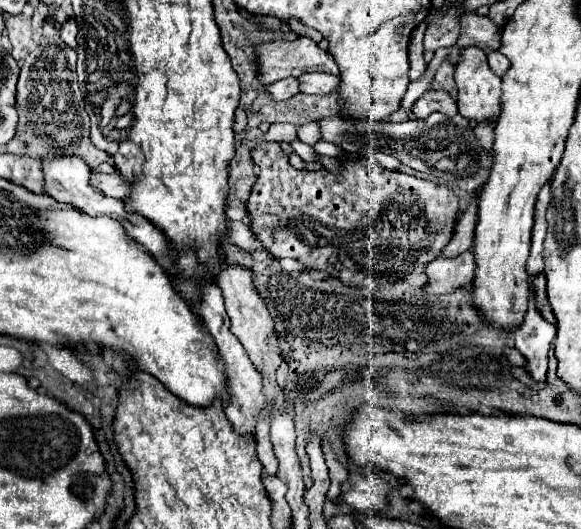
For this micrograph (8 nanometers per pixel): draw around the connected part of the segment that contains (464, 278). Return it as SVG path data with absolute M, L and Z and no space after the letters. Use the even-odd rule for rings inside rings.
M471 249L457 257L437 257L425 267L429 277L427 295L443 295L469 285L475 279L475 267L475 255Z

